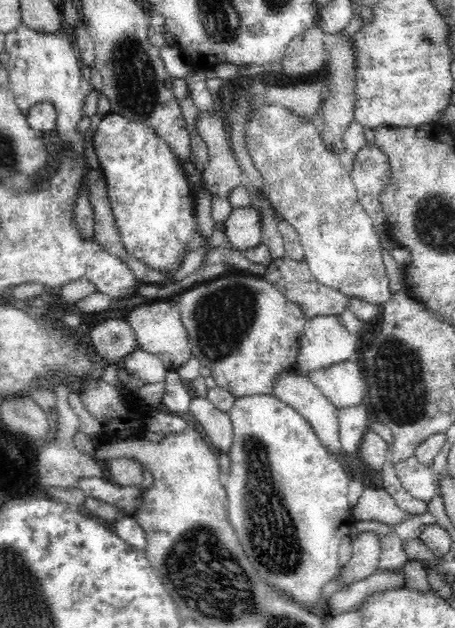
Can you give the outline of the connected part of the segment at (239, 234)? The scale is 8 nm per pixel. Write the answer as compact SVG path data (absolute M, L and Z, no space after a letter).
M255 206L237 208L225 220L225 234L235 246L235 250L243 252L247 248L255 248L261 244L261 214Z

